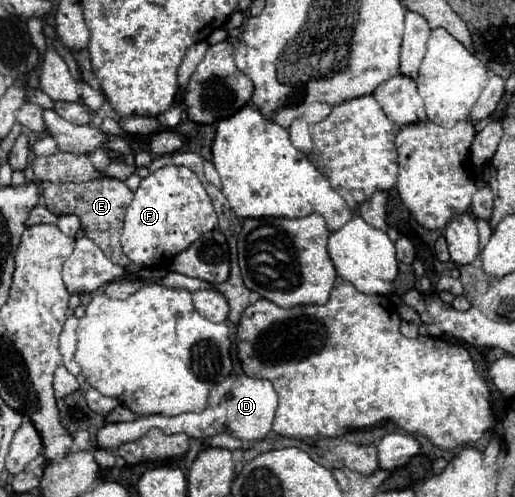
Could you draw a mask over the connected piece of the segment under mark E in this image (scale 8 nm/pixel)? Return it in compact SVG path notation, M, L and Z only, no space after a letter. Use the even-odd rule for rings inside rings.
M95 179L87 183L49 183L43 189L45 205L55 211L57 215L79 215L81 217L81 227L85 229L87 237L93 239L103 253L111 261L119 261L119 265L127 267L131 261L121 253L119 237L123 231L123 217L125 209L133 199L133 191L119 179Z

